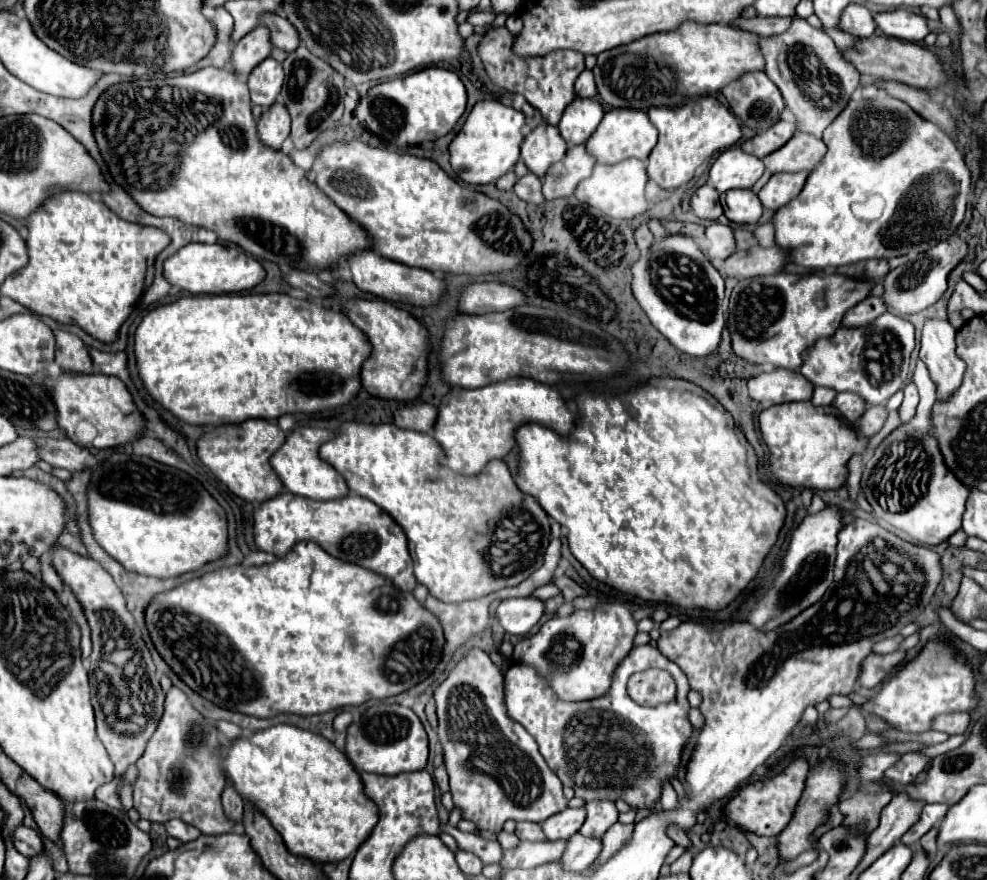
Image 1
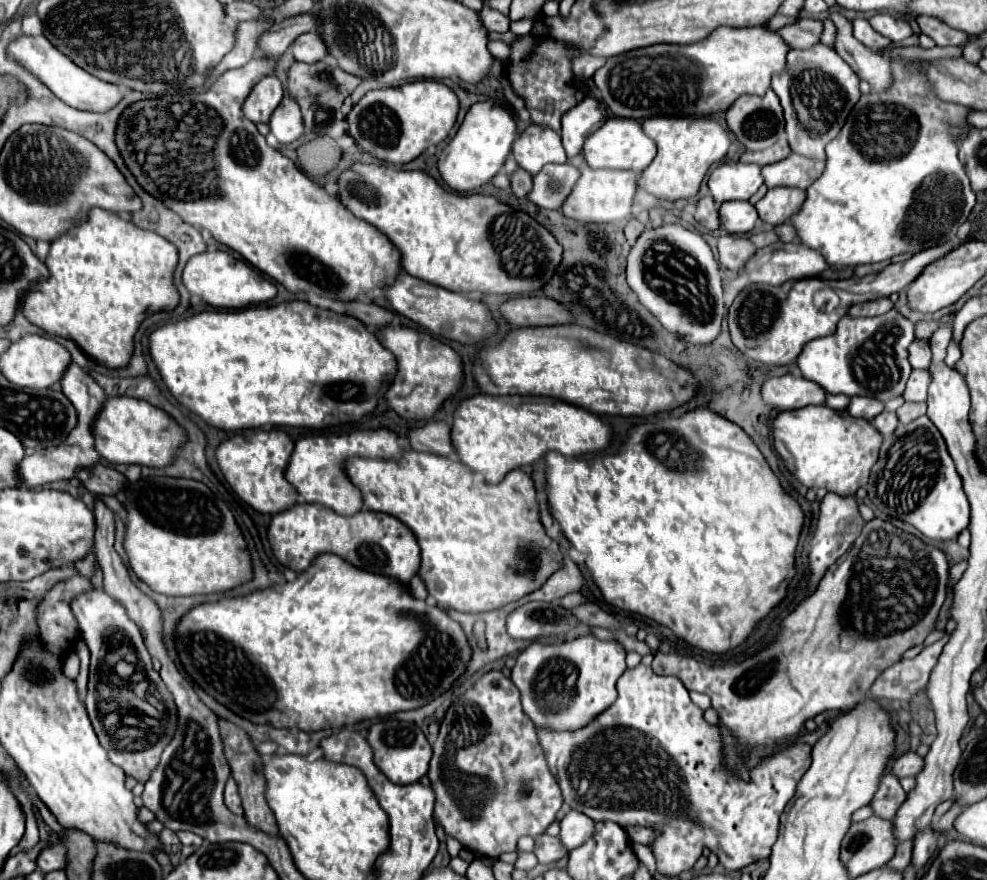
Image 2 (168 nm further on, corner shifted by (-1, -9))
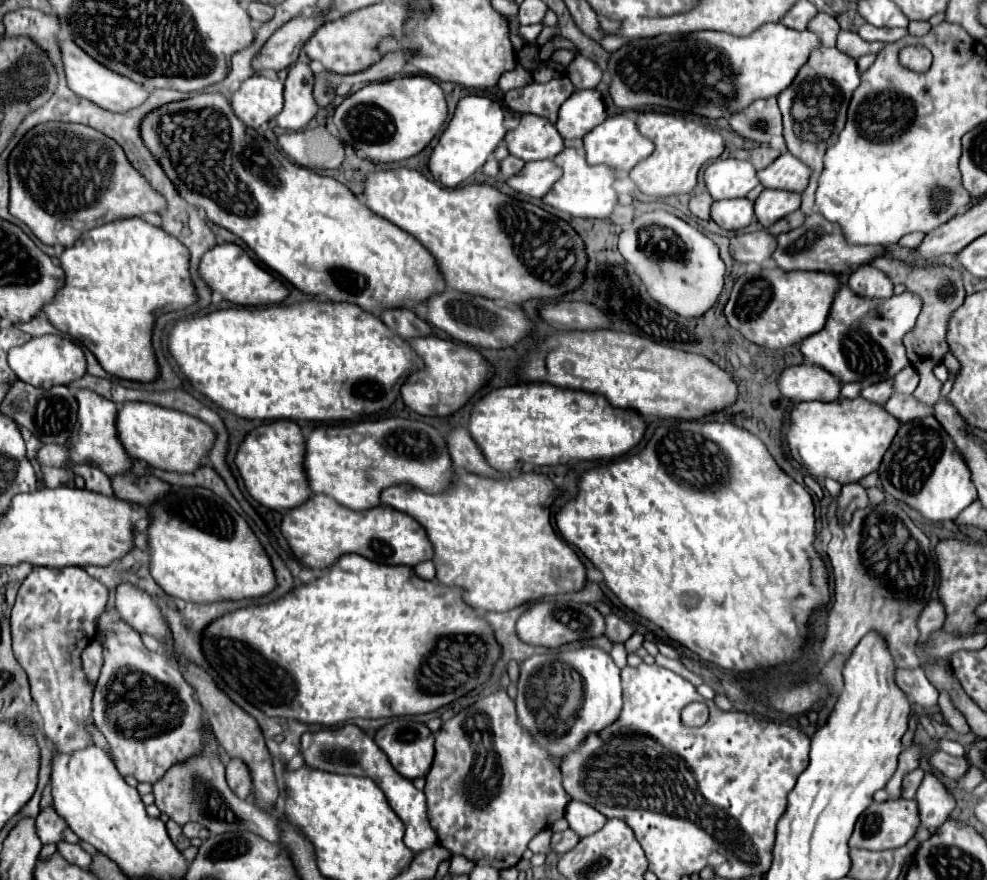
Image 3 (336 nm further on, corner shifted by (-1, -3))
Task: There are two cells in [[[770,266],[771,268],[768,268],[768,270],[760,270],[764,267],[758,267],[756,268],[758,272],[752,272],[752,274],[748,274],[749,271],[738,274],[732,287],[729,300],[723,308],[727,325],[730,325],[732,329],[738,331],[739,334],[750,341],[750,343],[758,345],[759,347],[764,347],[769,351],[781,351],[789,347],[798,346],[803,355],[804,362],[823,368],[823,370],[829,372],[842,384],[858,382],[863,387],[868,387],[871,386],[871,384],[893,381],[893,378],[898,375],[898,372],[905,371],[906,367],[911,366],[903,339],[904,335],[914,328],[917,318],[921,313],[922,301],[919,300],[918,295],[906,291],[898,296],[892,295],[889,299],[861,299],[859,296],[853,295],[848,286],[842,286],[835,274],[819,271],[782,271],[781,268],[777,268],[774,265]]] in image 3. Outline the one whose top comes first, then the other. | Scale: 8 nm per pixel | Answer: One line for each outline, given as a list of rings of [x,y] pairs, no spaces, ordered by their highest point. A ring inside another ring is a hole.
[[[770,265],[768,270],[760,270],[764,267],[758,267],[758,272],[742,272],[736,276],[734,285],[729,296],[729,300],[723,308],[723,313],[732,329],[759,347],[764,347],[769,351],[781,351],[789,347],[798,346],[801,340],[808,338],[812,334],[817,334],[826,327],[829,321],[830,312],[834,298],[839,293],[842,286],[840,280],[835,274],[819,271],[782,271],[774,265]]]
[[[846,285],[834,298],[829,321],[817,334],[798,345],[804,362],[819,366],[842,384],[858,382],[863,387],[893,381],[898,372],[910,365],[903,339],[921,313],[922,301],[909,291],[889,299],[861,299]]]

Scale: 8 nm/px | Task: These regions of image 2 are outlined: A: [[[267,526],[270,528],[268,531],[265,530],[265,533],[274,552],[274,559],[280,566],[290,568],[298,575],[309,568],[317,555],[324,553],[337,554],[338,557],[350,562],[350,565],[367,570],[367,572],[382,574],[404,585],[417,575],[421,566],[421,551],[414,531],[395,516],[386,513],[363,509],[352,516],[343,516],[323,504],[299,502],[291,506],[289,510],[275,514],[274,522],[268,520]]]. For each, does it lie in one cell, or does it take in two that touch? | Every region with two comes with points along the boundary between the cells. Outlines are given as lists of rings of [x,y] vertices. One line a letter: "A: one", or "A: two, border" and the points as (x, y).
A: one

